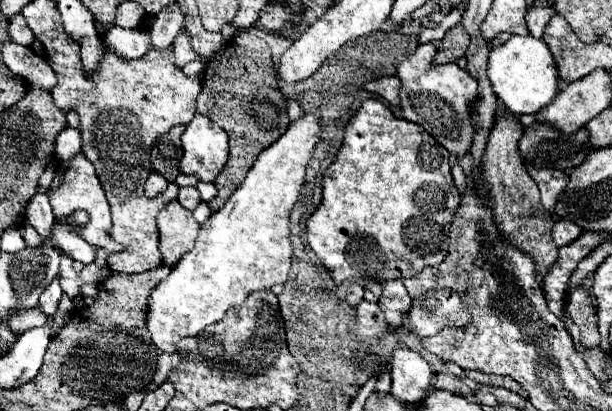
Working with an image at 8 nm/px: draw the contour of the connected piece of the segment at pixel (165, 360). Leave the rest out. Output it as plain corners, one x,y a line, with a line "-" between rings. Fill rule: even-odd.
161,353
161,355
159,355
159,361
157,361
157,373
155,373
155,379
153,379
153,383
155,383
157,387
163,385
163,383
167,381
167,373
169,373
171,369
177,367
179,359
181,359
181,357
179,357
177,353
173,353
173,355

